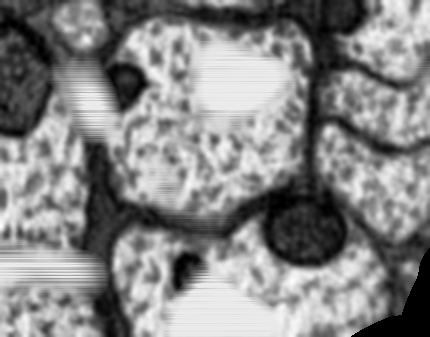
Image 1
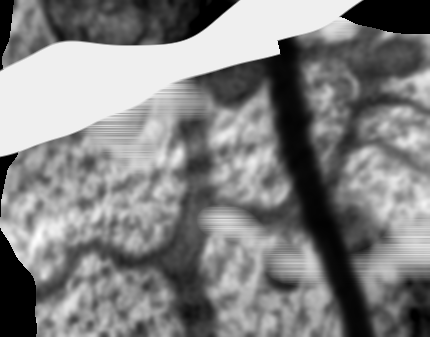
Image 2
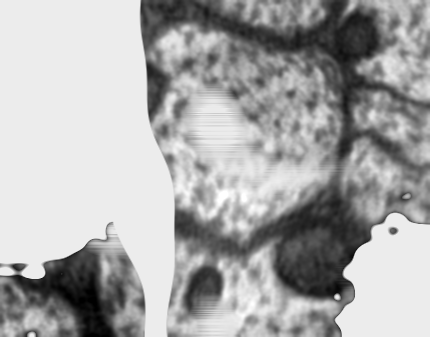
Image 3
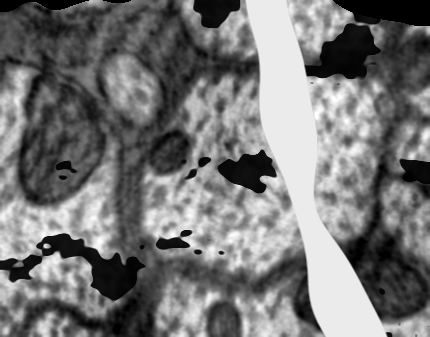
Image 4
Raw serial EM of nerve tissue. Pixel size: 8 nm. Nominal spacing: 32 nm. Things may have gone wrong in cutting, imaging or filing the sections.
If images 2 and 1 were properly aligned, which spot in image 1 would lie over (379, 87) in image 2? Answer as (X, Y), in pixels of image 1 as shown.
(328, 49)

